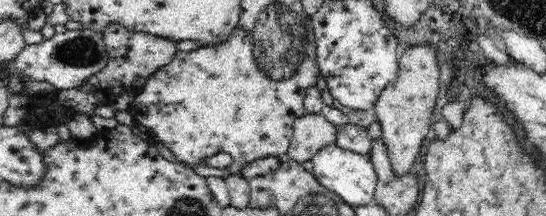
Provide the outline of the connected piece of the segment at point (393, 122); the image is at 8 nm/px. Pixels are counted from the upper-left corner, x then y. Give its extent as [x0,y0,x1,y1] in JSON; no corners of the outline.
[374,43,440,178]

